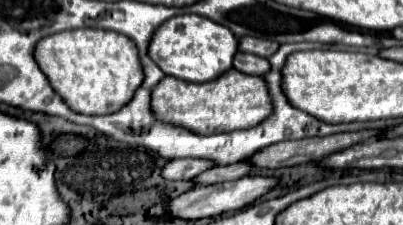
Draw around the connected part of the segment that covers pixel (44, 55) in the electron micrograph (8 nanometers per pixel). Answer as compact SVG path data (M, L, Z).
M74 29L56 33L36 45L34 57L68 107L84 115L110 115L122 109L124 103L130 103L144 81L140 57L132 39L104 29Z

